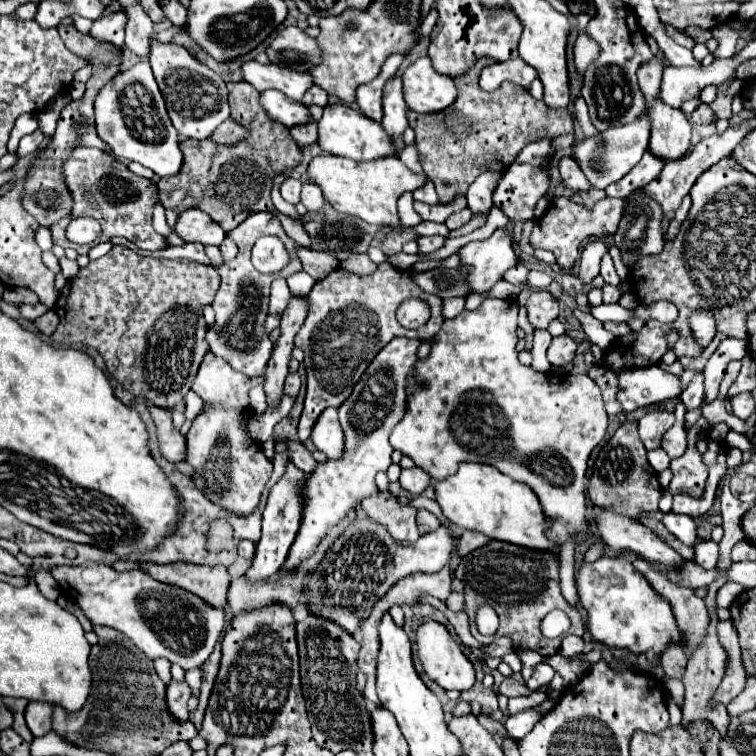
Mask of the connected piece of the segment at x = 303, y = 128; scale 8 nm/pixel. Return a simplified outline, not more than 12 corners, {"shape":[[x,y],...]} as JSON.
{"shape":[[316,121],[294,125],[292,137],[300,147],[316,143]]}

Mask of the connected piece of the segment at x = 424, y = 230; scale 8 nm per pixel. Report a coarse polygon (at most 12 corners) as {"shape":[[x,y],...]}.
{"shape":[[422,221],[414,225],[416,235],[448,235],[444,223]]}

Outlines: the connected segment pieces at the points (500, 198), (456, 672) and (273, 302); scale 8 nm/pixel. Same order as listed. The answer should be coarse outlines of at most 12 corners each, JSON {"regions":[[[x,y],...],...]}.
{"regions":[[[550,139],[522,149],[494,191],[510,219],[534,219]],[[438,621],[418,627],[424,671],[442,687],[466,691],[474,667]],[[284,279],[272,283],[268,315],[284,313],[290,289]]]}

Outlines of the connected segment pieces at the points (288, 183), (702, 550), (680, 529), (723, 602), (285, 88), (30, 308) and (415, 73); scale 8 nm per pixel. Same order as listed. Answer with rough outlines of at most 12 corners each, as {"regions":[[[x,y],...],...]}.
{"regions":[[[288,177],[280,185],[282,199],[300,203],[302,183]],[[702,541],[696,549],[696,563],[704,569],[716,567],[720,547],[716,541]],[[670,511],[662,523],[684,545],[696,539],[690,515]],[[726,583],[716,593],[716,607],[728,609],[744,591],[738,583]],[[246,61],[242,79],[258,91],[278,89],[302,101],[312,87],[308,73],[274,63]],[[20,305],[20,315],[28,321],[38,319],[48,309],[42,305]],[[428,57],[406,67],[406,105],[442,111],[456,99],[452,77],[434,71]]]}

